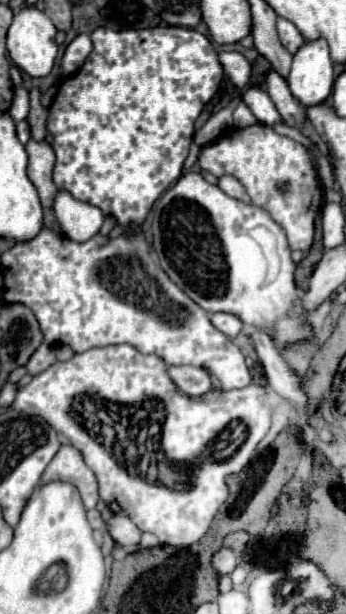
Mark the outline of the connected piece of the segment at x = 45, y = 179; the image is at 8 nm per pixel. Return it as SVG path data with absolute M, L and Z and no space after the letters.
M29 141L25 145L27 149L27 155L29 155L29 167L27 167L27 173L29 173L29 179L31 183L35 185L37 193L39 193L39 199L41 199L41 205L43 207L53 207L53 199L57 195L57 187L53 183L53 165L55 165L55 153L53 153L53 147L49 143L39 143L39 141Z

